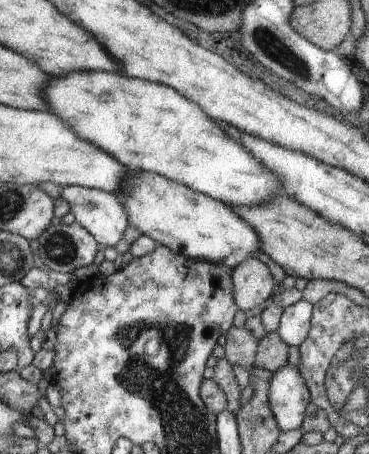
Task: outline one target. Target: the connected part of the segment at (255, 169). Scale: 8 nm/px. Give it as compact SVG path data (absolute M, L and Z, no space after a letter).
M76 70L70 74L52 76L44 88L44 98L48 102L48 112L66 122L74 134L82 140L92 142L92 146L111 154L120 164L133 171L156 173L172 182L179 182L194 190L215 198L220 202L236 206L262 206L272 202L272 196L284 195L284 185L272 170L262 162L256 162L240 142L224 134L224 123L210 118L204 108L196 106L187 98L182 98L177 90L156 82L132 78L118 72L98 72L96 70Z

